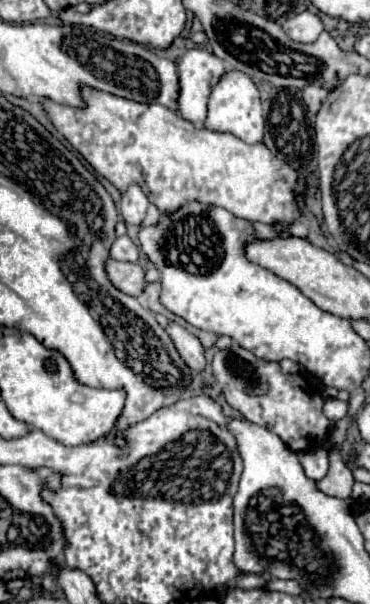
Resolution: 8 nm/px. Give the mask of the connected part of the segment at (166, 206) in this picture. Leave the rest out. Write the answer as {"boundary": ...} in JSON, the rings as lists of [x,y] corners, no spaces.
{"boundary":[[[89,86],[81,88],[81,98],[83,108],[61,106],[45,98],[45,114],[59,134],[63,134],[67,142],[93,166],[93,170],[105,176],[119,192],[125,192],[133,182],[137,182],[161,214],[173,214],[173,210],[179,210],[185,202],[197,200],[209,206],[221,206],[233,216],[249,222],[273,224],[285,220],[291,222],[295,218],[295,192],[305,196],[301,176],[297,170],[281,162],[265,144],[245,144],[233,134],[197,128],[193,122],[161,104],[139,104]]]}

